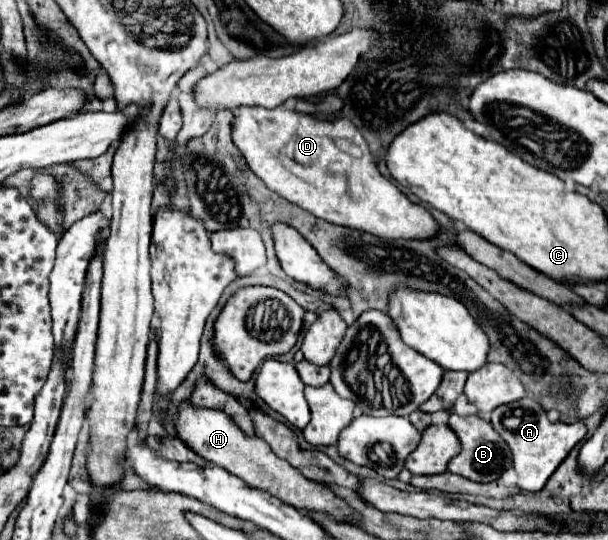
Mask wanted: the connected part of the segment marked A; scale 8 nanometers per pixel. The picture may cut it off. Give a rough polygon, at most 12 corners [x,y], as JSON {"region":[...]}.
{"region":[[524,397],[492,411],[518,485],[542,491],[586,435]]}

